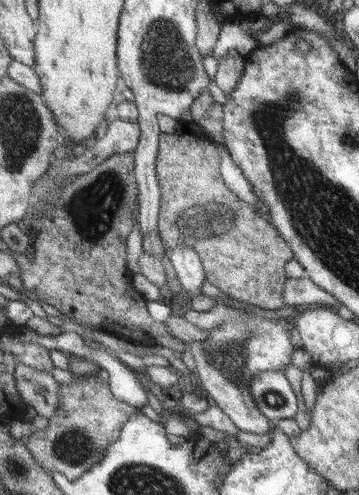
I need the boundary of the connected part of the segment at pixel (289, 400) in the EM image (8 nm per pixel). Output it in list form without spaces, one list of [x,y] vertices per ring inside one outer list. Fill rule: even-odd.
[[[259,371],[252,381],[252,396],[257,408],[269,419],[293,419],[299,400],[285,378],[285,371]]]

